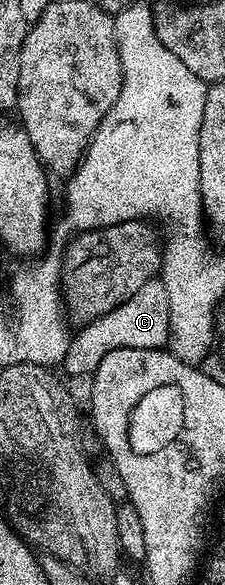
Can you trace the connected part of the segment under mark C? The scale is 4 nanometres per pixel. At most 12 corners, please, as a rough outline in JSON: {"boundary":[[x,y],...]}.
{"boundary":[[149,281],[71,337],[62,363],[93,375],[118,348],[163,349],[168,290]]}

